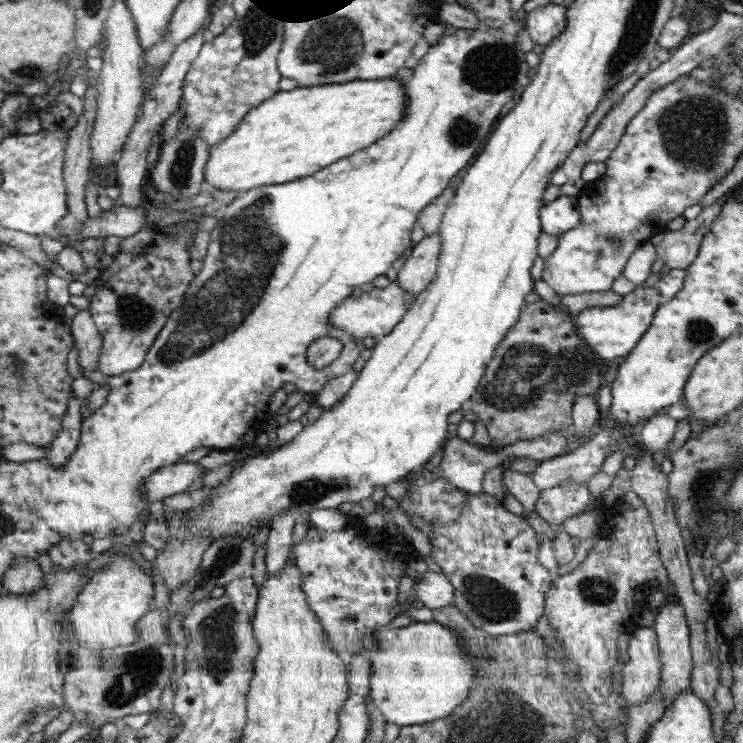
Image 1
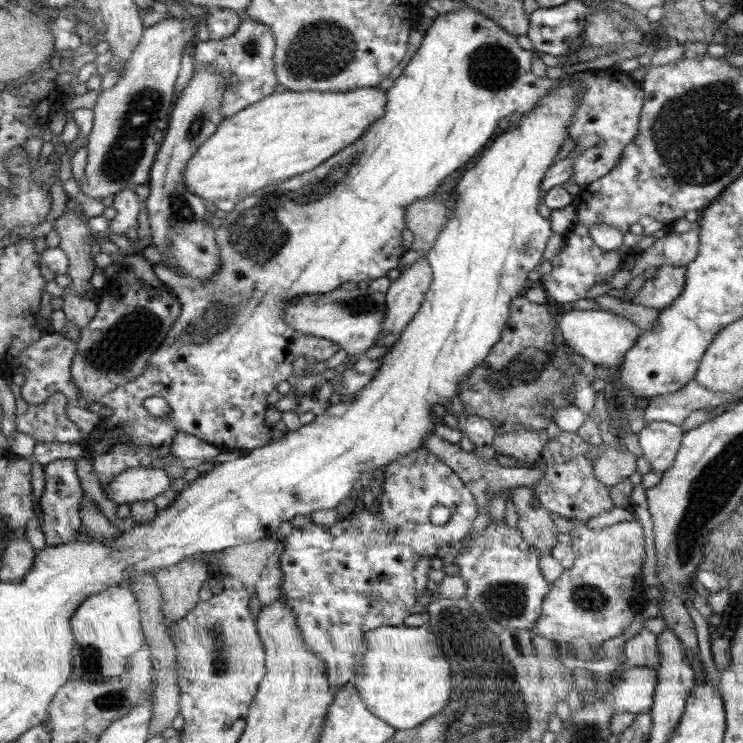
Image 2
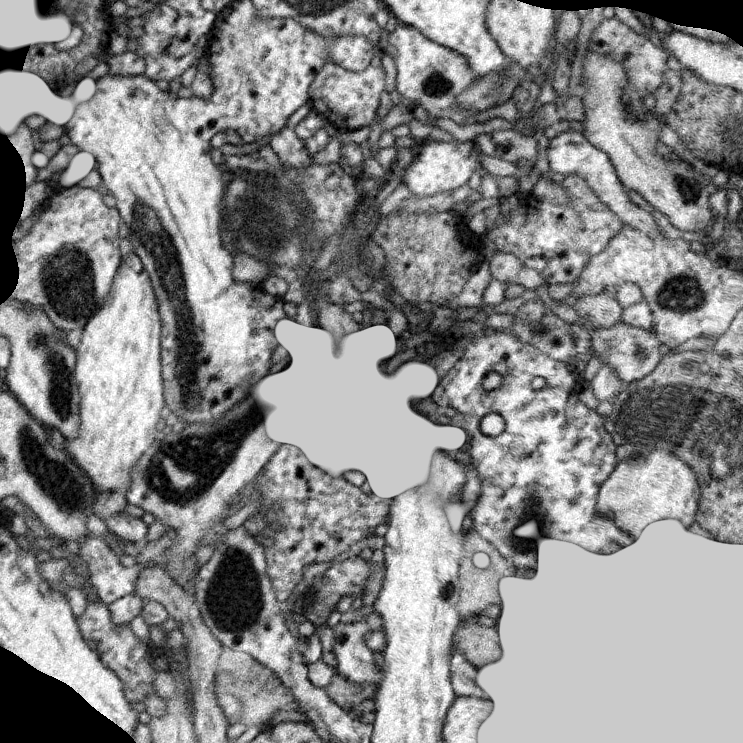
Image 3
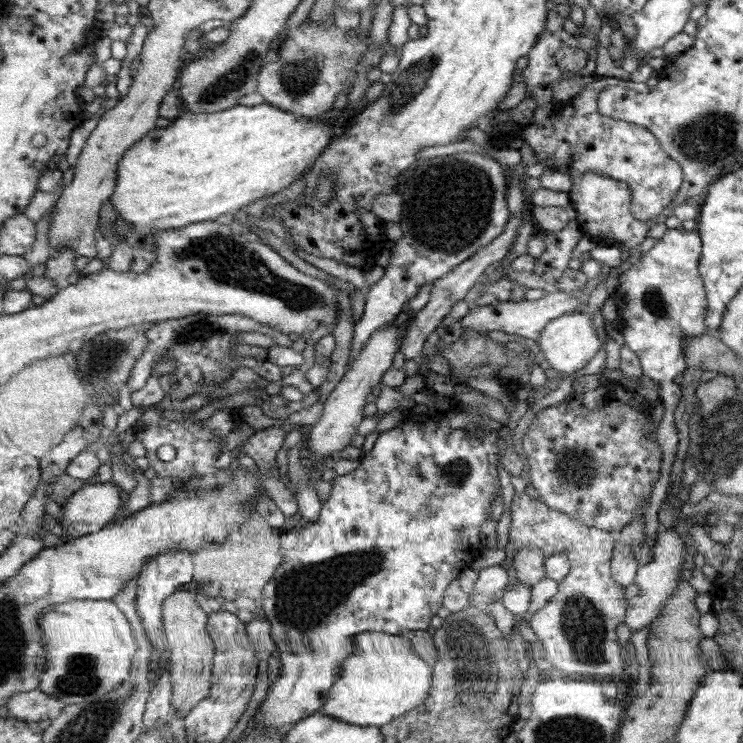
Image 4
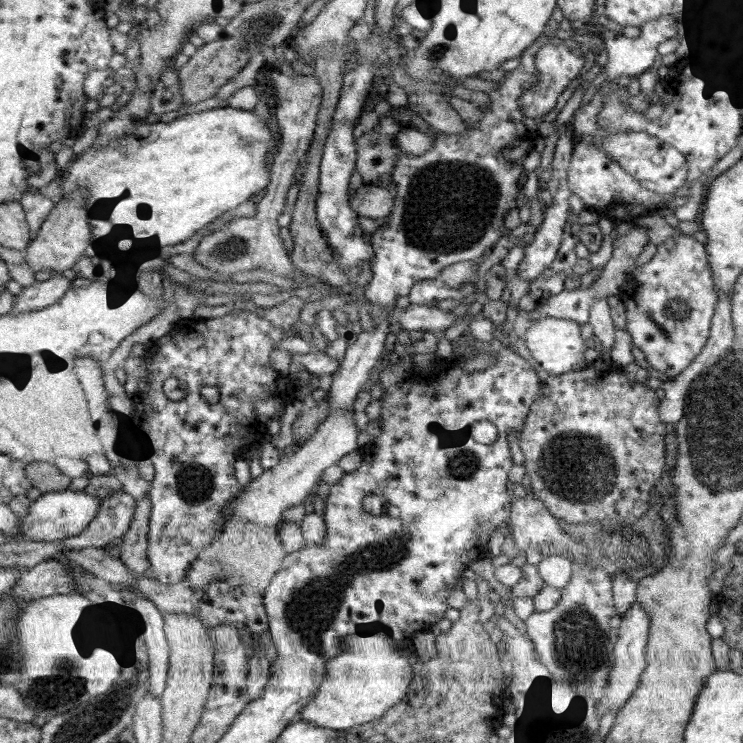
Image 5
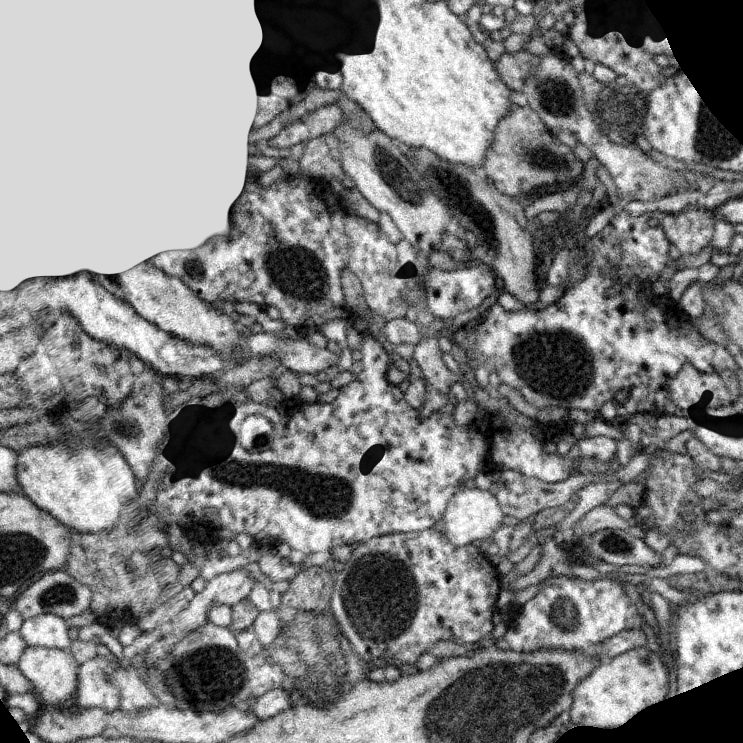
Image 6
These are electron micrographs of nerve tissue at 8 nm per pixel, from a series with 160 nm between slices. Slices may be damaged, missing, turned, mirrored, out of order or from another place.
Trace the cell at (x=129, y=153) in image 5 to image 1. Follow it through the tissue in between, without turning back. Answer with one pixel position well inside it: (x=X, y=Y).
(x=303, y=130)

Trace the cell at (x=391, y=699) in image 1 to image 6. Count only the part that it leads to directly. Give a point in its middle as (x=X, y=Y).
(x=86, y=491)

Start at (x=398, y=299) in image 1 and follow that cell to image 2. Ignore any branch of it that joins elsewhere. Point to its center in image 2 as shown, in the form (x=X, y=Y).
(x=353, y=318)

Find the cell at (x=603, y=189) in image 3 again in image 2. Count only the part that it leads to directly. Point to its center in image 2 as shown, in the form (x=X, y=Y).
(x=659, y=442)

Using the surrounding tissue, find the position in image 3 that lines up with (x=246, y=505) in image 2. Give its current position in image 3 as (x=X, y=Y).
(x=430, y=545)

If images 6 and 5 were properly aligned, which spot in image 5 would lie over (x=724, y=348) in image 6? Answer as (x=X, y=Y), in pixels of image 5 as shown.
(x=512, y=47)

